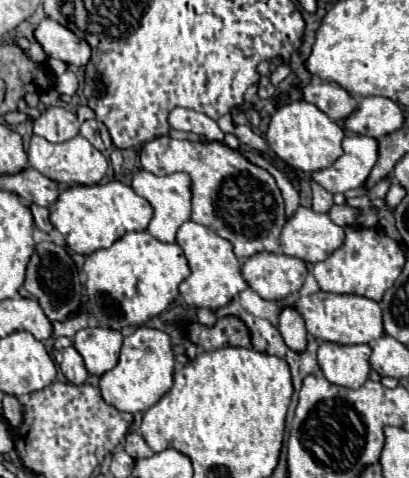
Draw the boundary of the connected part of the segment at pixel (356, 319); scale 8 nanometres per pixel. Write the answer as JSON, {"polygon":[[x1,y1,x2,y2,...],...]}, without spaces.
{"polygon":[[308,265,308,275,304,286,299,291,299,297,290,303,288,307,296,309,304,323,306,331,322,341,338,343,338,345,358,345,358,343,370,343,374,339,380,339,384,335,382,327,382,313,376,301,360,297,360,295,336,295,322,291,312,275,312,265]]}

